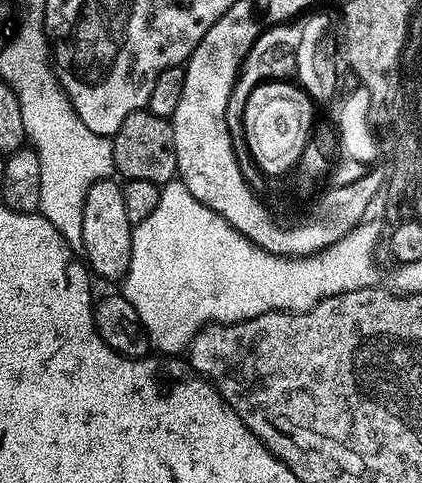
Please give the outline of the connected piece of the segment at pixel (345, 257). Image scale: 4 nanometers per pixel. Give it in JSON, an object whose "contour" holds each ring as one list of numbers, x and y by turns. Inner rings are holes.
{"contour":[[174,180,161,186,155,212,133,227,131,264,123,275,123,293,135,312,139,312,143,328,147,328,150,347,162,355,177,356,200,330,210,324,244,322,247,318,274,312,310,310,324,298,374,285,373,253,376,250,377,226,369,220,362,220,325,249,308,257,272,254,240,234,230,222,223,220,223,216,207,208,207,204,195,200,184,182]]}

